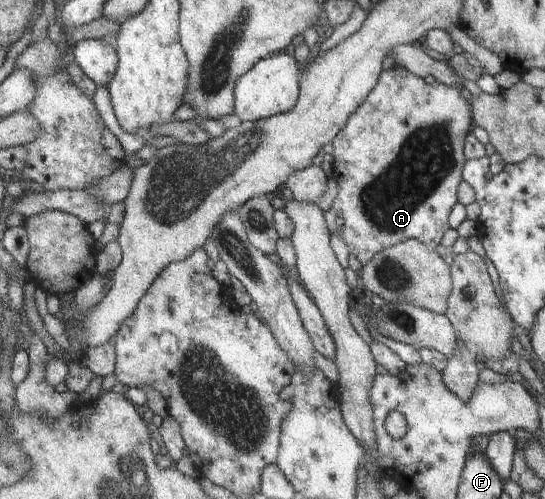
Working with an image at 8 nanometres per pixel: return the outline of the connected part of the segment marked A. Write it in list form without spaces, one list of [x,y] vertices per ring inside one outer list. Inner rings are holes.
[[[396,65],[391,70],[381,71],[375,87],[366,95],[365,100],[359,104],[359,108],[347,118],[345,126],[341,128],[341,131],[331,142],[331,146],[333,147],[333,152],[331,152],[333,156],[332,169],[334,179],[337,182],[337,196],[333,198],[329,210],[322,212],[323,220],[329,234],[338,236],[345,244],[347,252],[353,255],[361,266],[365,262],[369,262],[369,258],[373,254],[380,252],[383,248],[388,248],[389,246],[403,242],[403,240],[417,240],[424,246],[427,246],[429,250],[435,251],[443,233],[448,230],[447,214],[449,214],[449,210],[451,210],[453,204],[457,202],[456,189],[462,181],[461,168],[463,168],[464,164],[462,149],[465,136],[470,133],[469,126],[471,124],[469,106],[467,106],[465,93],[462,91],[451,86],[445,86],[445,84],[440,84],[436,81],[433,84],[425,84],[421,78],[410,74],[407,70],[399,68]],[[337,216],[343,222],[341,227],[337,227],[334,222]]]

